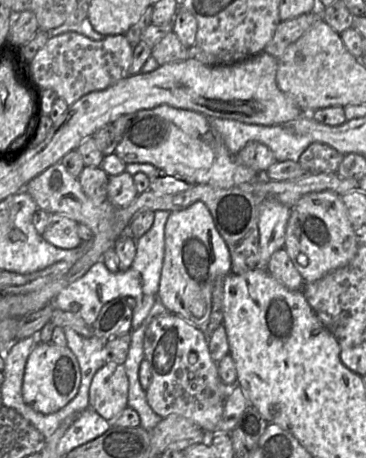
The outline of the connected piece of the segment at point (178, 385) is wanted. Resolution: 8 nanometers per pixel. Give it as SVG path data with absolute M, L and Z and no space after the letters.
M168 312L154 318L147 327L143 350L151 371L151 381L145 389L150 407L162 418L172 414L185 417L211 435L222 417L229 388L218 375L217 362L210 355L208 336L184 318Z

